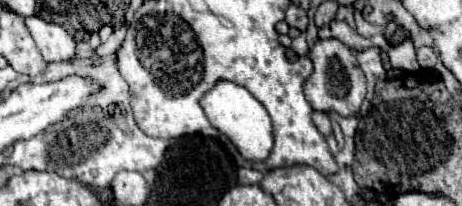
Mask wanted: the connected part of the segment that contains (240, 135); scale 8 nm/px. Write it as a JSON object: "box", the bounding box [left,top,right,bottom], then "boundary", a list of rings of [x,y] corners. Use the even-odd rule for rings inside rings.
{"box":[202,82,274,162],"boundary":[[[218,82],[206,98],[202,98],[204,112],[210,120],[210,124],[220,130],[228,140],[238,148],[238,152],[252,162],[266,160],[272,146],[274,146],[274,136],[272,136],[272,120],[266,112],[266,108],[242,86],[232,84],[232,82]]]}

